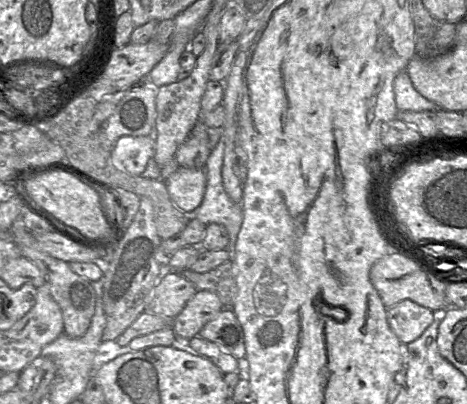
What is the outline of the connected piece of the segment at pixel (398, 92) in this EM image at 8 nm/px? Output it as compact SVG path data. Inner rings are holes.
M407 70L400 71L394 81L393 89L398 111L432 111L441 109L436 103L423 97L413 86Z

